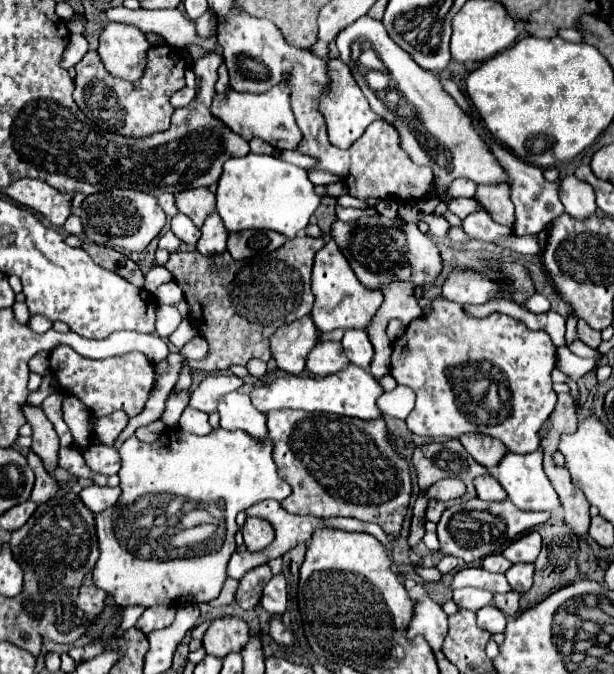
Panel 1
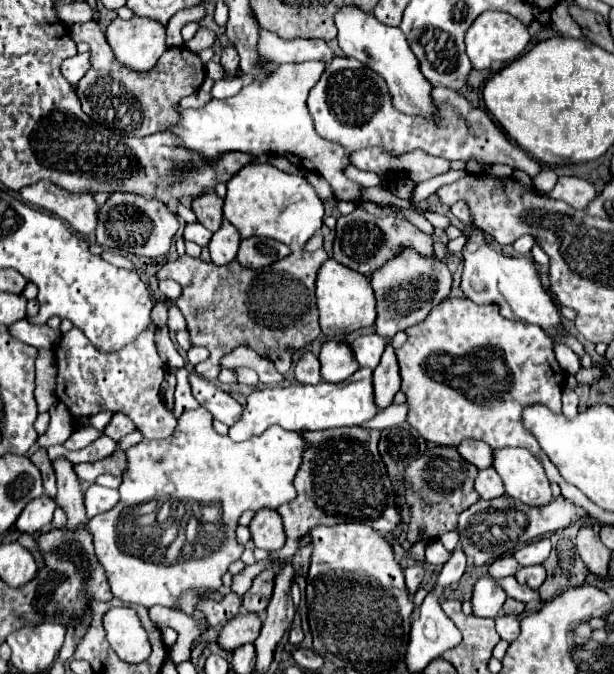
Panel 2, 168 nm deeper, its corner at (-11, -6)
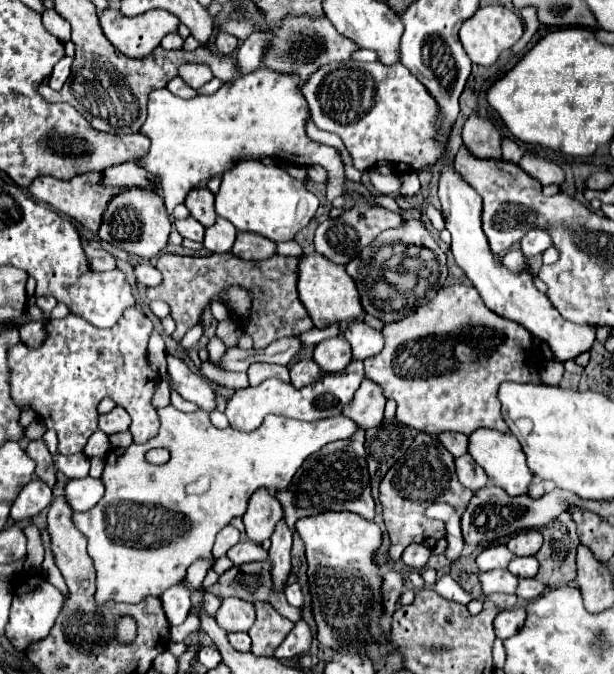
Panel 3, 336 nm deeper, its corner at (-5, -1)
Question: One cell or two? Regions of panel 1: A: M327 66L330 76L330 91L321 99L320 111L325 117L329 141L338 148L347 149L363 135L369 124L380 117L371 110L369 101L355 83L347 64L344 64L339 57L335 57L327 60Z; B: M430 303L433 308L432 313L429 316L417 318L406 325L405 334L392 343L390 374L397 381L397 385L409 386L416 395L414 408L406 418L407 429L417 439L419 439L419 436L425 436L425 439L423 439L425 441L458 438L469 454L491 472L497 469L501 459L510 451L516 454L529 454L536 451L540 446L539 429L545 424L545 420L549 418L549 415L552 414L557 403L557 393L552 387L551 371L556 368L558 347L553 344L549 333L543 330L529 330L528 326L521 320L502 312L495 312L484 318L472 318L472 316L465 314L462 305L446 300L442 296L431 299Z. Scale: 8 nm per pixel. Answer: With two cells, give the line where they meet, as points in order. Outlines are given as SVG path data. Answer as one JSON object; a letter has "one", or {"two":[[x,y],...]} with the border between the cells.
{"A":"one","B":{"two":[[458,438],[470,432],[484,433],[496,437],[510,450]]}}

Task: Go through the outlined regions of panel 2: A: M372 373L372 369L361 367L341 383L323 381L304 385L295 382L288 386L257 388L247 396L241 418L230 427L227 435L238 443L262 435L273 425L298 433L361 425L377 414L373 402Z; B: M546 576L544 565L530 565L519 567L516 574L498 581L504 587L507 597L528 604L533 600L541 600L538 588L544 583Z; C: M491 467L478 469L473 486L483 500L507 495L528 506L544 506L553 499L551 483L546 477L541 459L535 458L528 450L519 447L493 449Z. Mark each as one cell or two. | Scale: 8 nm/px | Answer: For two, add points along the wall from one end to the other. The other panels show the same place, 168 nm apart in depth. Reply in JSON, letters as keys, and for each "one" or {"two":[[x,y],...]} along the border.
{"A":"one","B":{"two":[[512,576],[521,584],[537,589]]},"C":{"two":[[491,466],[499,476],[505,494]]}}

